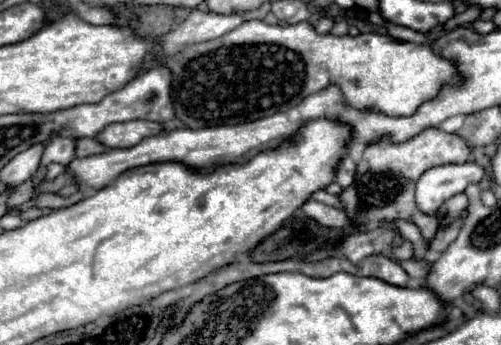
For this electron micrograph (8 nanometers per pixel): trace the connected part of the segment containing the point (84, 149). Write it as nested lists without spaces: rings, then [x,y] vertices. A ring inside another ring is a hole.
[[[82,138],[82,140],[78,140],[76,142],[76,156],[78,158],[82,158],[82,156],[92,156],[92,154],[100,154],[100,152],[104,152],[106,148],[98,142],[98,140],[94,140],[94,138]]]

